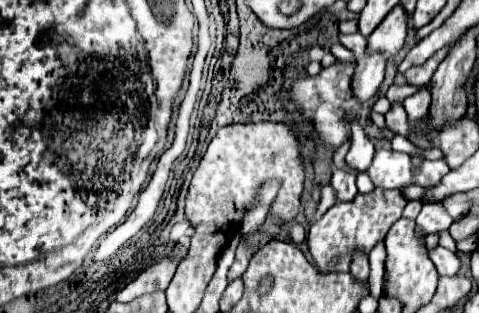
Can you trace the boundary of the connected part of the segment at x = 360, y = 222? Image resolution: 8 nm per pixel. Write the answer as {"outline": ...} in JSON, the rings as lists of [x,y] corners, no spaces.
{"outline":[[[375,187],[371,193],[357,193],[351,201],[335,203],[317,223],[309,229],[309,251],[315,259],[319,271],[327,273],[327,265],[333,257],[339,257],[337,271],[349,271],[349,261],[355,249],[363,249],[369,253],[375,243],[383,241],[389,227],[401,219],[403,207],[407,205],[407,197],[403,189],[379,189]]]}

